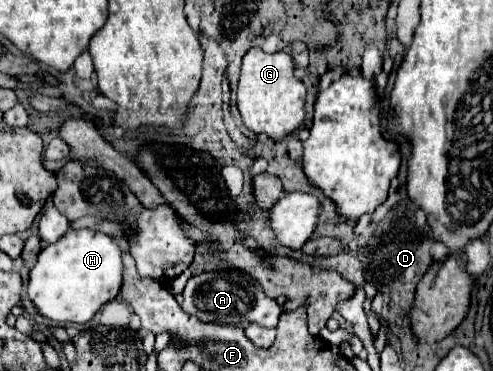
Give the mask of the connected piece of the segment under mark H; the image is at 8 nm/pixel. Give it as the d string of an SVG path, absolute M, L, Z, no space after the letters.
M55 206L43 210L39 220L39 238L47 246L43 246L35 266L29 272L27 294L41 316L55 322L85 324L103 304L113 300L121 290L121 248L113 242L111 236L103 232L67 230L69 220Z

